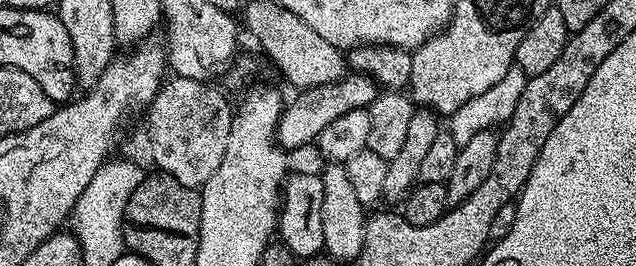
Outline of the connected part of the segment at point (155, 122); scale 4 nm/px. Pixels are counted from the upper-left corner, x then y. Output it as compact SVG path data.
M202 82L197 86L182 86L186 88L170 88L159 91L155 100L150 103L146 116L146 140L150 143L150 156L157 167L166 172L176 182L189 188L201 189L203 184L216 174L216 166L220 166L220 158L224 158L224 150L228 146L228 130L232 104L226 101L226 96L209 83Z

